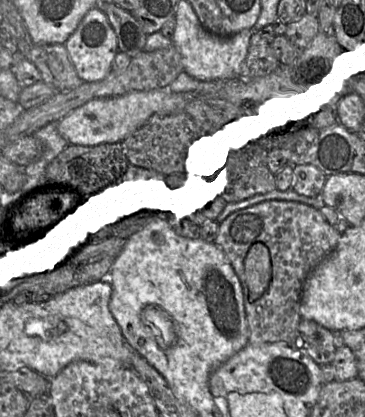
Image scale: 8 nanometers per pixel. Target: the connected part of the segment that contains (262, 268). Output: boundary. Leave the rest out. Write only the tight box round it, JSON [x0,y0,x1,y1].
[244,242,272,300]

